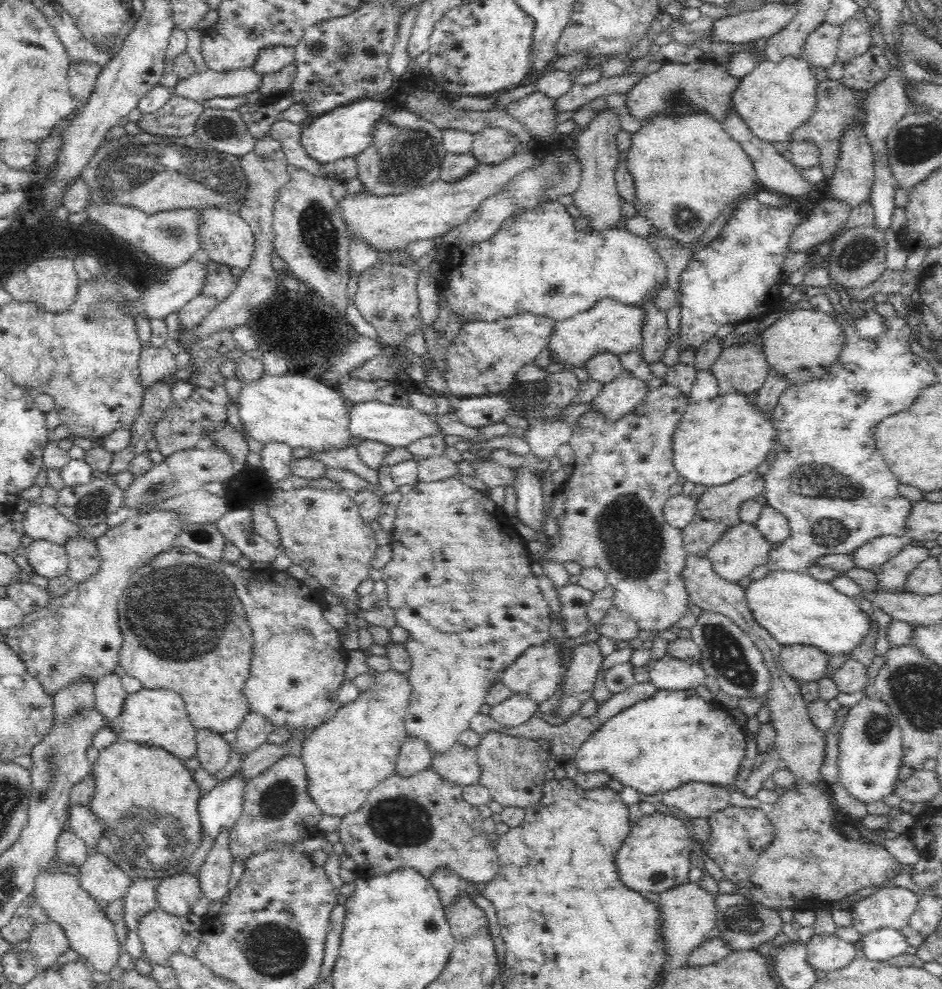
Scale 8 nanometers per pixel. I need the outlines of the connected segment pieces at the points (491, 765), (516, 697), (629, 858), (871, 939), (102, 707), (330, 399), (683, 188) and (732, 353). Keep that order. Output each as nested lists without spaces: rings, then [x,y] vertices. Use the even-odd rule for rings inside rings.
[[[486,732],[481,735],[476,756],[480,765],[479,783],[490,790],[491,798],[498,804],[525,809],[542,798],[544,774],[549,770],[551,753],[542,749],[536,740],[501,732]]]
[[[512,694],[508,700],[491,705],[489,715],[502,726],[515,727],[527,723],[537,706],[537,702],[529,694]]]
[[[659,813],[646,815],[640,818],[636,824],[632,824],[630,834],[624,839],[620,850],[616,855],[616,867],[620,881],[636,893],[664,893],[689,882],[689,872],[693,867],[693,859],[690,858],[694,839],[691,829],[686,827],[681,819],[676,816]]]
[[[884,928],[870,932],[862,938],[865,957],[875,961],[887,961],[894,956],[904,954],[910,944],[901,930]]]
[[[113,673],[95,683],[95,709],[99,710],[109,723],[120,716],[126,697],[129,695],[122,687],[120,679]]]
[[[288,372],[282,376],[264,374],[256,383],[242,386],[237,407],[244,431],[264,445],[282,442],[293,450],[306,448],[325,452],[344,450],[353,440],[349,428],[349,402],[345,401],[336,388],[301,373]]]
[[[694,113],[684,116],[657,114],[655,117],[647,118],[643,121],[640,130],[631,134],[631,145],[624,153],[625,165],[632,173],[634,179],[635,192],[641,206],[641,213],[652,221],[652,226],[654,226],[654,229],[658,229],[660,235],[672,237],[672,239],[676,239],[680,245],[687,245],[688,243],[698,241],[710,224],[720,216],[724,208],[732,203],[734,199],[738,198],[738,196],[755,189],[757,181],[754,165],[750,157],[746,154],[746,151],[733,138],[729,137],[729,134],[723,129],[722,123],[718,119],[706,113]]]
[[[760,336],[746,343],[734,343],[723,349],[711,368],[719,385],[719,395],[737,391],[748,395],[757,392],[769,373]]]

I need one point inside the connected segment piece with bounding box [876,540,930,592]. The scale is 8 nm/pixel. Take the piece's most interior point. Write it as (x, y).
(893, 576)

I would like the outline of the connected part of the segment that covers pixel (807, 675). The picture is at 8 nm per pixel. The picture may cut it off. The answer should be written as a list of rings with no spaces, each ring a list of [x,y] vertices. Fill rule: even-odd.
[[[794,644],[784,646],[780,653],[786,675],[797,680],[817,681],[826,676],[830,656],[815,646]]]

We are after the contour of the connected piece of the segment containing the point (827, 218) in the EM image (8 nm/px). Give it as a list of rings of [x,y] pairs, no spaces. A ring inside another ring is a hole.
[[[836,198],[817,201],[790,237],[789,252],[811,252],[824,241],[832,241],[842,231],[851,210]]]

